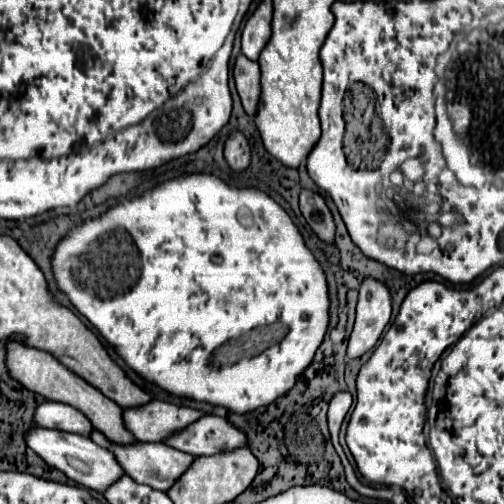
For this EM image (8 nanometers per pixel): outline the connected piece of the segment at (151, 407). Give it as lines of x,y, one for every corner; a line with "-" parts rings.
154,400
144,408
124,410
124,420
128,424
128,430
140,442
164,442
172,434
180,432
180,428
184,430
202,416
206,416
204,410
174,406
160,400

